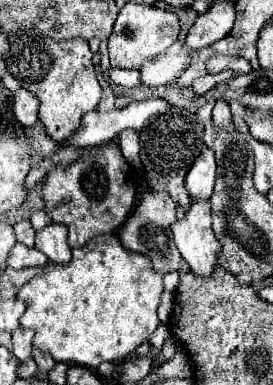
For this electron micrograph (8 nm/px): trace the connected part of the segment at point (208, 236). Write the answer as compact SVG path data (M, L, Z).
M192 201L184 219L172 225L172 235L190 271L210 277L220 255L220 243L214 237L210 221L210 201Z

